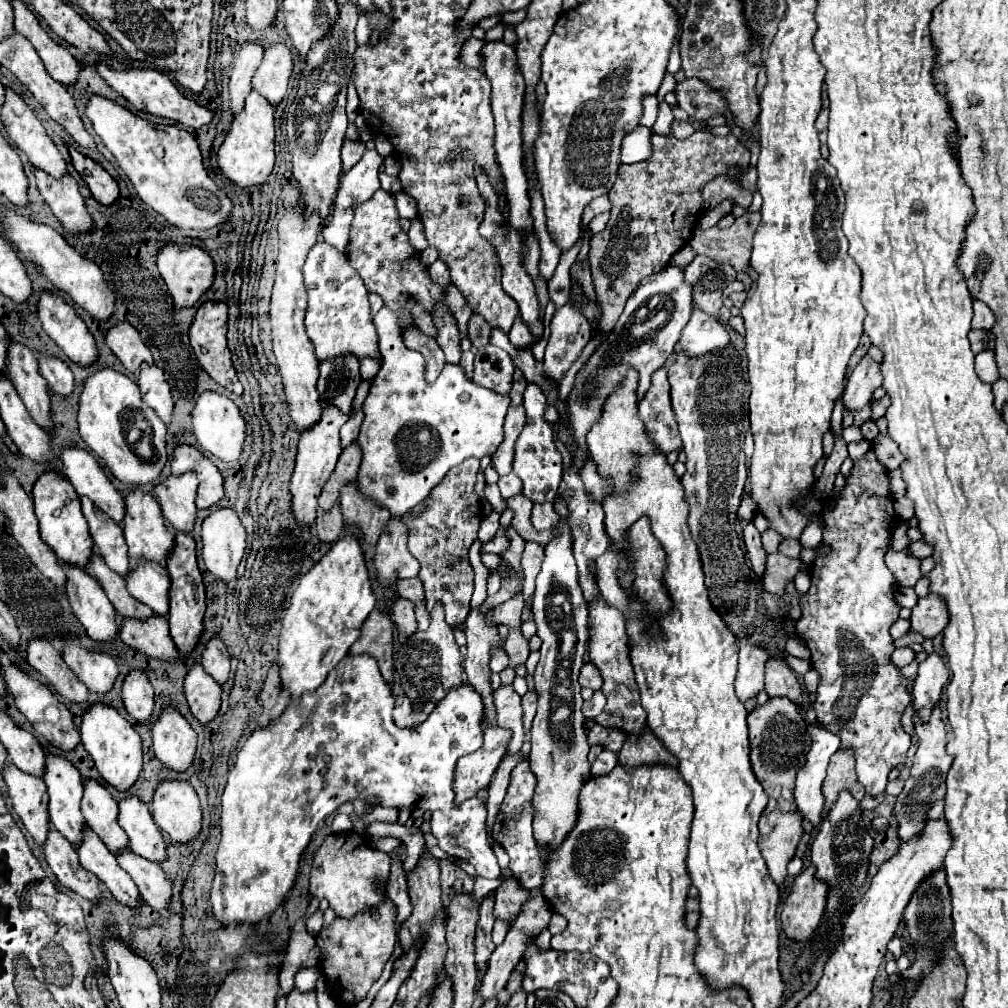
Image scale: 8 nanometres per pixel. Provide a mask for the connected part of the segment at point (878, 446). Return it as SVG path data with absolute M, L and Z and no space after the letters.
M879 434L873 442L871 442L871 450L875 452L877 460L887 468L887 470L895 470L899 468L899 464L903 462L903 456L901 452L897 450L897 444L887 438L885 434Z

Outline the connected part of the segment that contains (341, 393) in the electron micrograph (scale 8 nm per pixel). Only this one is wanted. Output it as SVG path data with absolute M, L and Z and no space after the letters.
M343 356L339 360L319 364L321 376L317 382L317 390L325 406L335 406L343 414L349 414L351 402L355 398L355 390L361 382L359 376L359 360L355 356Z

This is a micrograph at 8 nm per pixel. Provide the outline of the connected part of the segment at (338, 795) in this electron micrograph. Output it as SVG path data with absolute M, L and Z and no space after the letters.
M345 656L345 660L341 660L333 670L331 676L327 676L327 680L323 682L323 686L319 686L315 692L307 692L307 696L303 696L303 716L299 716L299 712L295 712L295 708L291 708L291 704L287 706L287 710L269 726L265 728L257 728L249 740L243 744L243 748L237 754L235 766L229 772L229 780L223 792L223 802L221 802L221 840L219 840L219 848L217 848L217 870L215 870L215 878L213 878L213 886L211 886L211 906L213 906L213 918L223 924L223 926L231 926L231 924L249 924L249 926L257 926L261 924L265 918L271 918L287 900L287 894L295 882L297 876L297 868L299 868L299 858L301 852L305 850L311 834L317 828L317 822L321 822L327 814L335 812L341 804L345 802L353 802L353 800L371 800L377 798L379 806L383 808L395 808L395 810L415 810L421 808L425 812L431 812L431 830L433 836L437 836L439 840L439 848L445 850L451 856L459 856L463 860L467 860L471 866L475 866L479 876L485 878L499 878L501 876L501 868L497 864L497 858L487 842L487 834L485 834L485 818L487 818L487 808L483 800L467 800L467 804L453 804L453 782L455 782L455 764L461 756L475 752L481 742L483 742L483 732L479 728L481 720L483 720L483 704L479 700L479 696L475 694L475 690L467 684L451 690L441 704L437 704L437 708L429 714L429 718L413 728L397 728L391 712L393 712L393 694L391 688L387 684L383 684L383 678L379 674L379 668L375 664L375 660L371 660L371 656Z

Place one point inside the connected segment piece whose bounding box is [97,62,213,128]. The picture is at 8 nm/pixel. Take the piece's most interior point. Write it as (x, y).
(148, 90)

